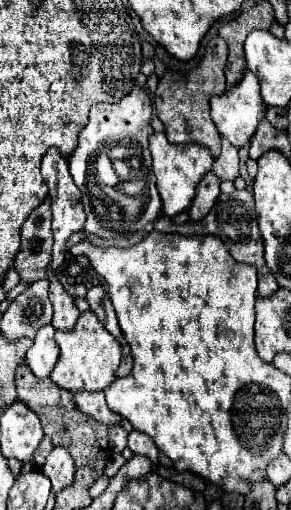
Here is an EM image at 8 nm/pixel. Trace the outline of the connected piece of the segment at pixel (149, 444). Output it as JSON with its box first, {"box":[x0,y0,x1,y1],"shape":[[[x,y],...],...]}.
{"box":[129,431,159,467],"shape":[[[131,431],[131,433],[129,433],[129,449],[131,449],[133,453],[137,453],[137,455],[149,457],[149,459],[153,461],[153,467],[157,465],[157,453],[159,453],[159,449],[157,449],[157,445],[151,441],[149,435],[145,435],[145,433],[141,433],[141,431]]]}

